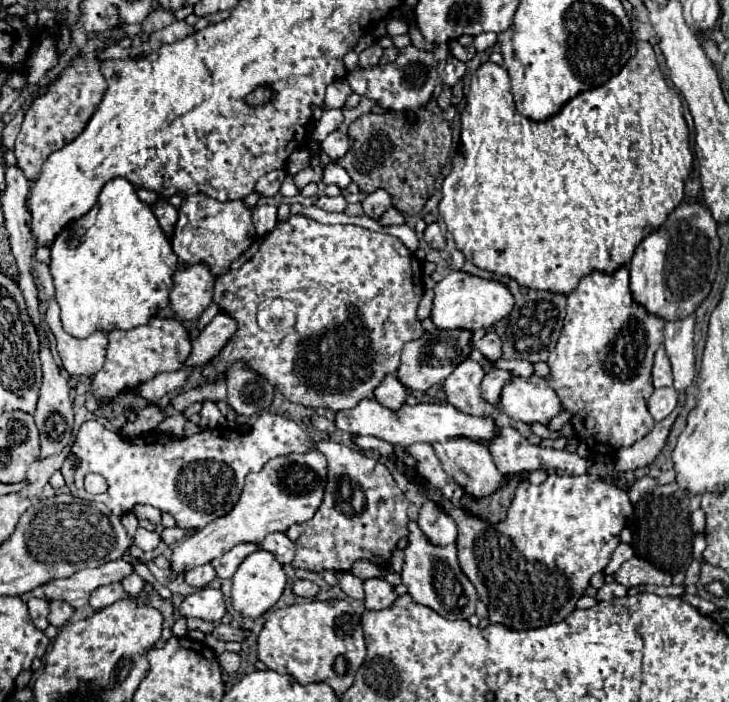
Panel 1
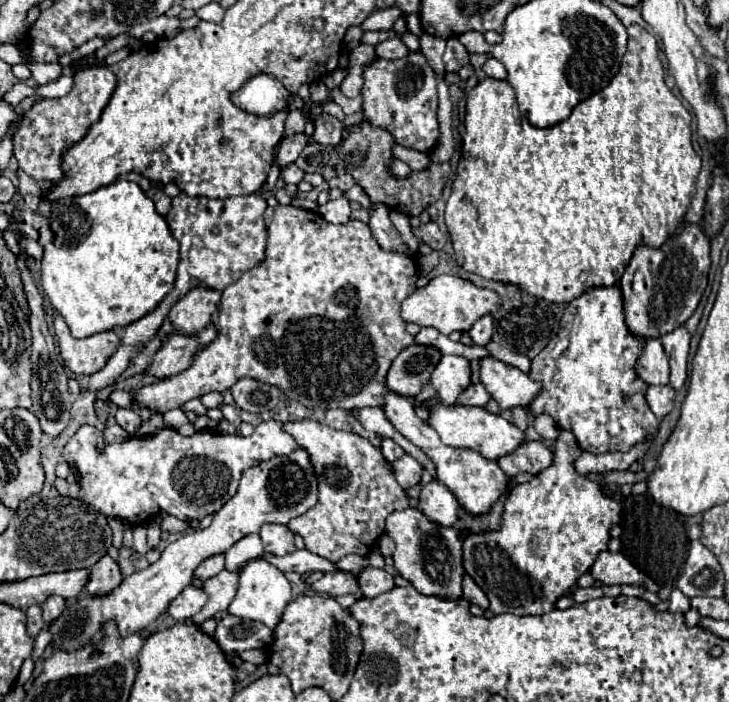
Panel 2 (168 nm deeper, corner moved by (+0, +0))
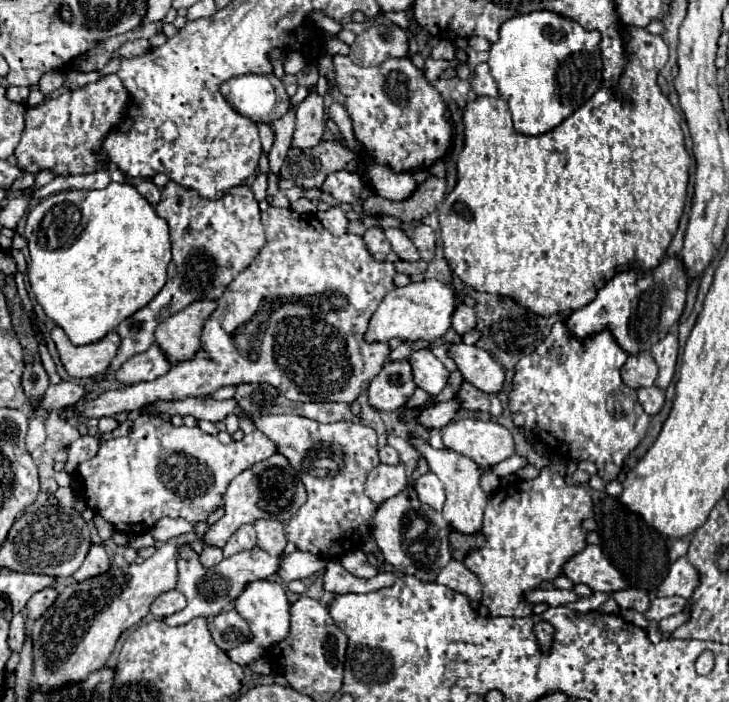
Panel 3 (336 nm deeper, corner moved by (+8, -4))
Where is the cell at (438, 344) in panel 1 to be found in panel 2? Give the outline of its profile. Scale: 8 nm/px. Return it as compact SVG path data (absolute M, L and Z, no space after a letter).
M412 343L392 361L390 373L386 377L386 387L404 397L418 395L424 385L430 383L432 371L440 359L442 353L436 347Z

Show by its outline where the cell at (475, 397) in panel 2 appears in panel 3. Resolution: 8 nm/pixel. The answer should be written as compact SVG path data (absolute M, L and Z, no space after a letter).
M456 399L446 403L432 403L430 407L422 409L422 413L418 415L418 423L426 429L440 429L452 421L458 409L460 409L460 403Z

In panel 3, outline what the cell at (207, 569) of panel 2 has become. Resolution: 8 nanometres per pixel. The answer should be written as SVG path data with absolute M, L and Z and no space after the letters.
M206 545L206 547L202 549L202 553L200 553L200 561L202 561L202 565L206 565L206 567L214 567L214 565L218 565L222 559L224 559L224 557L222 557L222 549L220 549L220 547L214 547L214 545Z

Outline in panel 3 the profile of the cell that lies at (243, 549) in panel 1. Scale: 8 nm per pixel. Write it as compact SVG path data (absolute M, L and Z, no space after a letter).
M242 525L224 545L224 557L230 557L234 553L240 553L244 549L252 549L256 547L256 533L252 525Z

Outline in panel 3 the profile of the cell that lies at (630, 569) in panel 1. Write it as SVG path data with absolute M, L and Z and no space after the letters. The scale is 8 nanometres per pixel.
M586 545L580 553L570 557L562 565L562 573L572 583L584 583L592 591L614 593L618 589L626 589L626 581L602 555L598 545Z

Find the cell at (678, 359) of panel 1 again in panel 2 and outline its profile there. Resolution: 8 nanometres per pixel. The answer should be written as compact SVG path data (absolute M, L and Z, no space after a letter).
M684 325L660 337L664 351L670 359L670 385L674 389L682 389L688 375L688 349L690 349L690 333Z

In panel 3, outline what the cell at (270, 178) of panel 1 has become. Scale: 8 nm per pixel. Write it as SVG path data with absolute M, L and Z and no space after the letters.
M310 91L308 97L296 109L296 131L292 147L308 149L318 145L324 129L324 97L316 91Z

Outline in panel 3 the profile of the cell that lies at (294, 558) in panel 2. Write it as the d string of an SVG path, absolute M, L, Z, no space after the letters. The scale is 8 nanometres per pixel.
M184 543L184 545L178 547L178 583L176 583L176 591L180 591L186 597L186 607L182 611L166 617L164 621L168 625L184 625L184 623L188 623L188 621L192 621L194 617L200 617L200 615L210 619L210 617L218 615L232 599L236 599L248 583L274 575L278 571L278 565L280 565L280 557L272 557L270 553L254 547L250 551L242 551L242 553L236 553L232 557L220 561L212 569L206 569L198 561L198 553L190 547L190 543Z

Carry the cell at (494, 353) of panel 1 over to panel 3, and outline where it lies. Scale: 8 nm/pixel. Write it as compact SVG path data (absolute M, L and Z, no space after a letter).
M458 303L454 313L452 313L452 327L456 329L456 333L464 335L466 331L474 329L476 327L476 315L474 315L474 309L464 305L464 303Z

